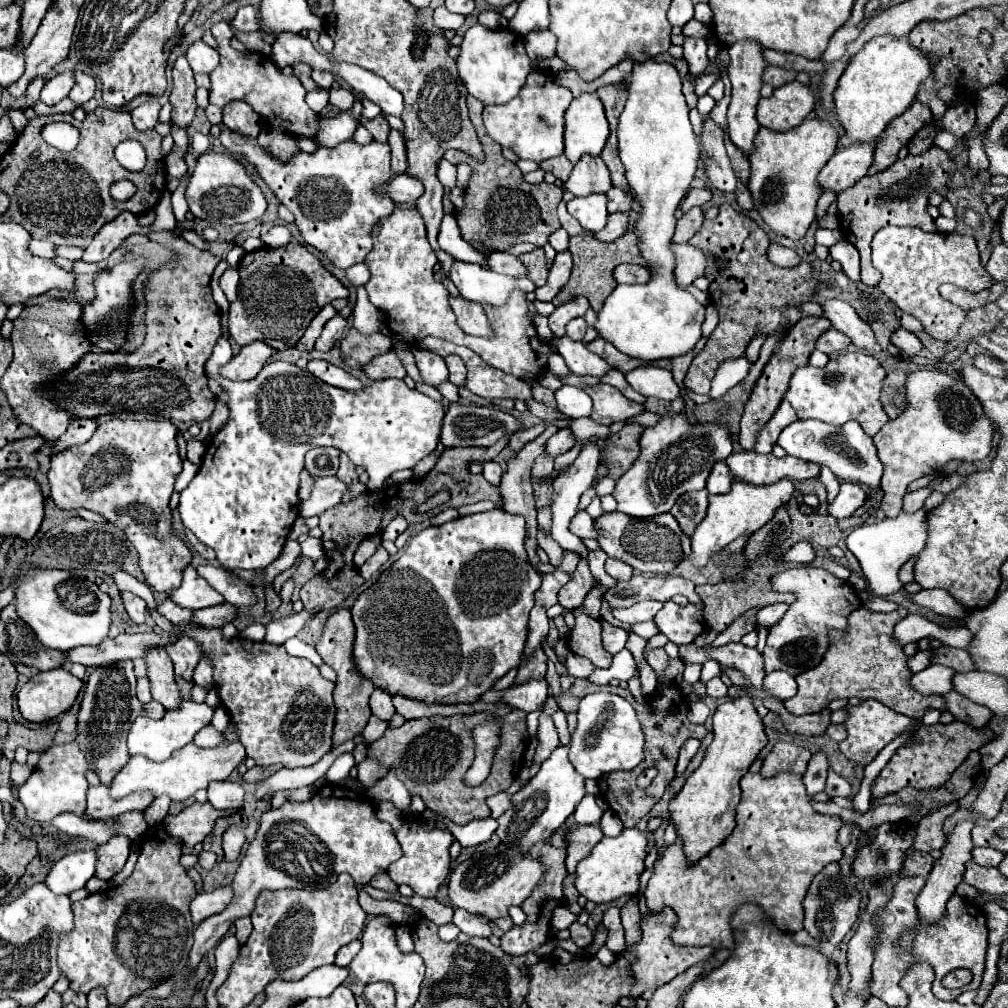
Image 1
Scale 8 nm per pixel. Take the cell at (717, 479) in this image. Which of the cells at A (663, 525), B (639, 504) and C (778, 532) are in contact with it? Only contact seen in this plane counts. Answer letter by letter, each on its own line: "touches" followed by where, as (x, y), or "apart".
A: apart
B: touches (711, 470)
C: apart

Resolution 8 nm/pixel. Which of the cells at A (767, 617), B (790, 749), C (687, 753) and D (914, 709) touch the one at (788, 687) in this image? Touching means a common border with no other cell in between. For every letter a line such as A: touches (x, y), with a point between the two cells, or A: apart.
A: apart
B: apart
C: apart
D: touches (796, 690)

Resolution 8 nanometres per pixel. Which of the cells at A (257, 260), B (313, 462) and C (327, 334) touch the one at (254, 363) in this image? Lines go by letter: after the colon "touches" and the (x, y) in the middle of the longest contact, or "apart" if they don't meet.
A: touches (261, 342)
B: apart
C: apart

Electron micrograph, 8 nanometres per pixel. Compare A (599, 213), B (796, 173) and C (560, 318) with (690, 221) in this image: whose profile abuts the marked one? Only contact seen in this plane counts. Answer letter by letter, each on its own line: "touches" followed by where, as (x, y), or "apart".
A: apart
B: apart
C: apart

